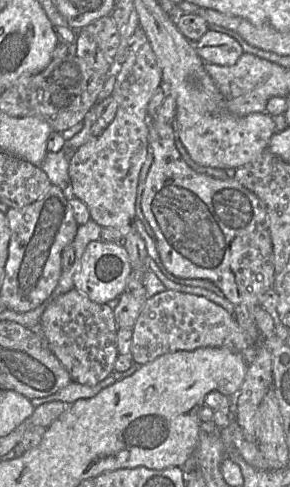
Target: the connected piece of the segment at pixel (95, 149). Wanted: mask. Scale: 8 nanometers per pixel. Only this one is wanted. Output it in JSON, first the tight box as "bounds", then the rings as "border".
{"bounds":[69,26,162,237],"border":[[[139,26],[122,64],[115,66],[111,96],[117,102],[113,121],[96,137],[82,145],[69,164],[74,196],[88,207],[91,218],[101,227],[118,231],[125,237],[134,224],[135,200],[141,168],[148,154],[148,105],[162,86],[161,70],[151,44]]]}

